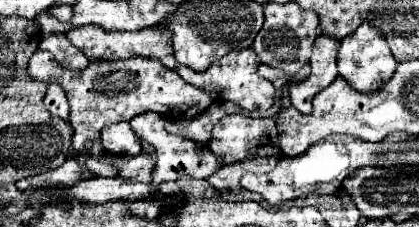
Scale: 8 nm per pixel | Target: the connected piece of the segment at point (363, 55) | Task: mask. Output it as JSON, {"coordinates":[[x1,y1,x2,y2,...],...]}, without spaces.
{"coordinates":[[364,21,355,33,341,39,339,55,337,55,337,69,339,69,339,75,353,89,357,89,361,93,375,93,375,91,383,89,383,85,389,83,389,77,393,77,395,67,397,67,397,61,393,59,389,47,385,43,385,36,367,21]]}

